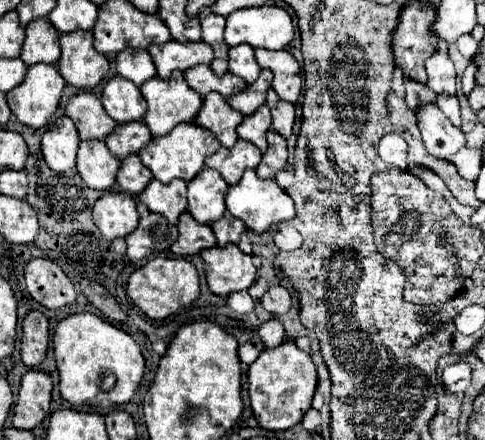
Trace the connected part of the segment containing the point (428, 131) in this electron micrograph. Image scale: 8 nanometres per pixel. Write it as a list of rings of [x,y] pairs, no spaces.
[[[421,104],[417,110],[417,124],[431,156],[449,160],[467,144],[461,128],[455,128],[435,104]]]

